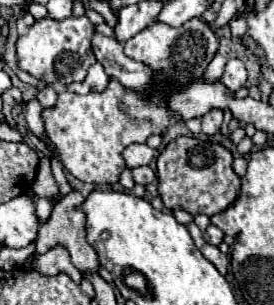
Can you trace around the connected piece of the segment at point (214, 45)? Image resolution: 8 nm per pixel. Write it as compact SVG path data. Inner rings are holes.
M193 18L183 26L171 28L163 22L153 22L143 32L135 34L131 40L125 42L125 56L135 62L143 62L151 68L153 78L157 82L165 82L177 88L185 88L187 84L201 80L205 70L219 48L219 38L209 22L203 18Z

